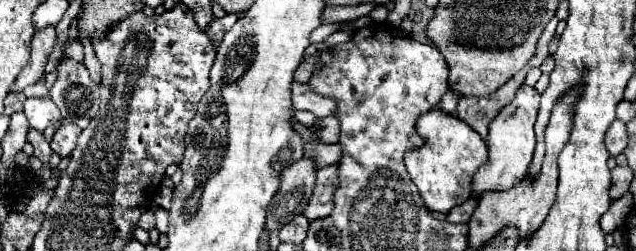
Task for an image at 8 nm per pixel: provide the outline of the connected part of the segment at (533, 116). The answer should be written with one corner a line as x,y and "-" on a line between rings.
523,84
513,102
505,106
497,118
489,126
489,136
487,136
487,146
489,146
489,158
487,162
477,170
473,178
473,194
483,194
485,190
507,190
515,184
517,178
527,174
527,168
533,160
533,150
535,150
535,120
537,120
537,110
539,110
539,98
541,94

